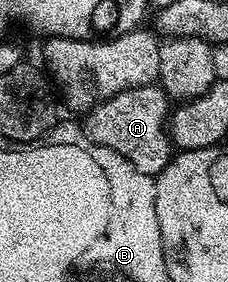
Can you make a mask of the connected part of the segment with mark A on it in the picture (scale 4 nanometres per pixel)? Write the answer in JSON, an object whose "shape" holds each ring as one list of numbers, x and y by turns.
{"shape":[[154,84,133,87,131,90,122,91,119,95,105,100,85,114,81,125,87,135,88,142,95,142,99,146,116,150,118,154,125,156,125,160,129,160,129,164,133,164,133,168,137,168,140,174,154,176,163,171,170,164,173,157,171,136,167,132,168,121,169,99,162,89]]}

